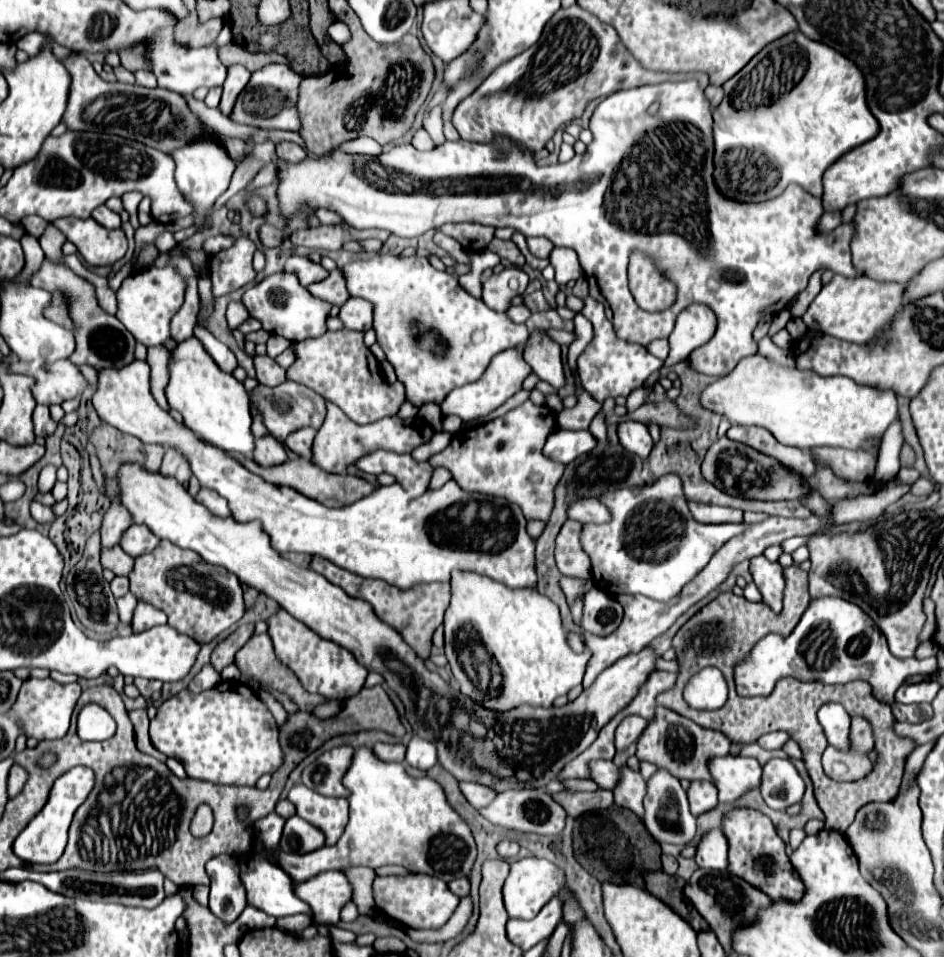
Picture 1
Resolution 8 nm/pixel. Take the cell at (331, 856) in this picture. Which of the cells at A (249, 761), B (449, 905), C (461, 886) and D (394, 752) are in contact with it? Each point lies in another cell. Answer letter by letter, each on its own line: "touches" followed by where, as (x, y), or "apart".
A: apart
B: touches (429, 874)
C: touches (457, 877)
D: touches (385, 760)

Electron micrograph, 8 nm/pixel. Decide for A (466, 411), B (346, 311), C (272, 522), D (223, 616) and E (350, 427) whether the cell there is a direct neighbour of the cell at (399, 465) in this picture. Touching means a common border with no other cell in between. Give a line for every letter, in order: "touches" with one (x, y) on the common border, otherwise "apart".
A: apart
B: apart
C: touches (409, 493)
D: apart
E: touches (381, 449)

